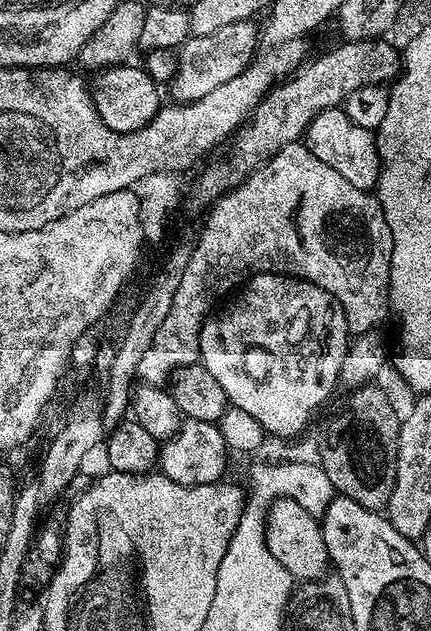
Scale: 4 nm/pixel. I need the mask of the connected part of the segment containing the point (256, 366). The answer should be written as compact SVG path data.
M271 273L252 275L244 286L236 292L236 295L237 300L222 315L214 314L206 319L205 324L201 326L199 363L205 366L215 381L219 383L220 388L226 393L228 402L232 406L243 409L243 413L251 413L251 417L255 417L255 421L259 421L259 425L265 431L266 436L273 437L273 435L278 435L281 439L289 439L292 435L299 434L308 425L309 418L328 401L329 394L333 391L333 386L335 388L338 386L341 378L343 357L349 351L351 342L349 326L345 320L345 308L331 293L319 289L319 285L309 283L305 279L294 279L291 275L272 275Z

